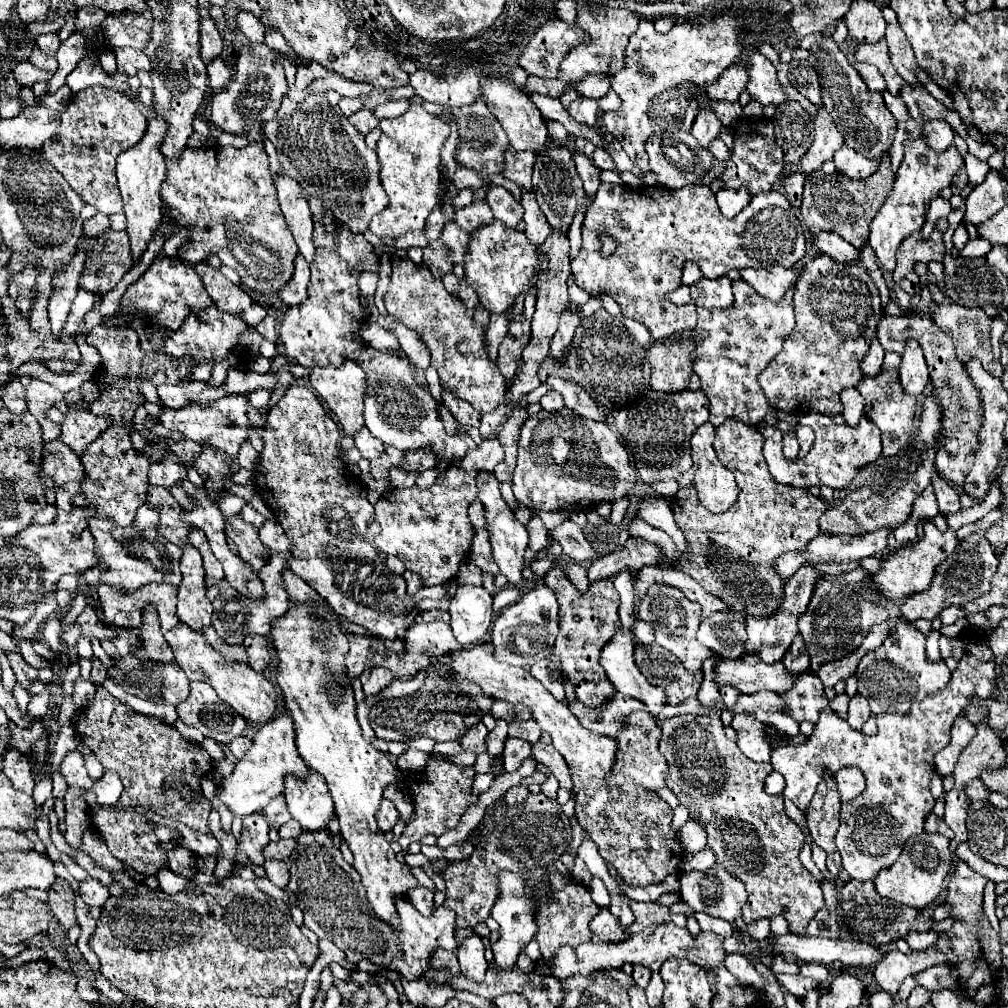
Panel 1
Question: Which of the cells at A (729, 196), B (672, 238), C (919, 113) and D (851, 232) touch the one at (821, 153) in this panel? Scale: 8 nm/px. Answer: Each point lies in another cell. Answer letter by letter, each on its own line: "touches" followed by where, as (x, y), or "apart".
A: apart
B: apart
C: apart
D: touches (813, 171)

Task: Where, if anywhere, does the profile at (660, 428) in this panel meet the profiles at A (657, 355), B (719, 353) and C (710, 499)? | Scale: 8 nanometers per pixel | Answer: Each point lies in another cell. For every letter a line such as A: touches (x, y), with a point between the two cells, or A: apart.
A: touches (666, 392)
B: touches (707, 403)
C: touches (690, 441)

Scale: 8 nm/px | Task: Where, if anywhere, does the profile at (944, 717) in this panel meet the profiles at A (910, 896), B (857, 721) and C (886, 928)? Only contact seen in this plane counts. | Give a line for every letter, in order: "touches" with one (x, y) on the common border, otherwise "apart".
A: touches (899, 854)
B: touches (852, 727)
C: touches (861, 879)

